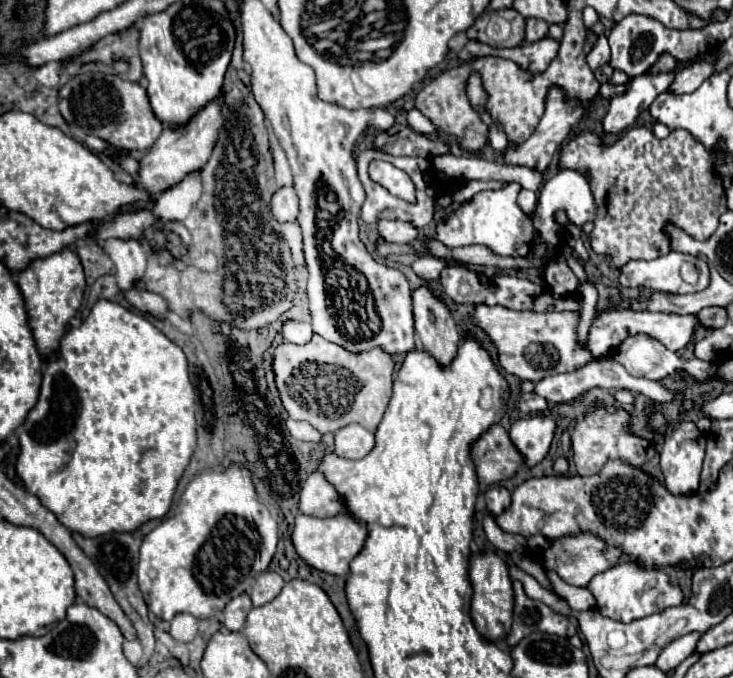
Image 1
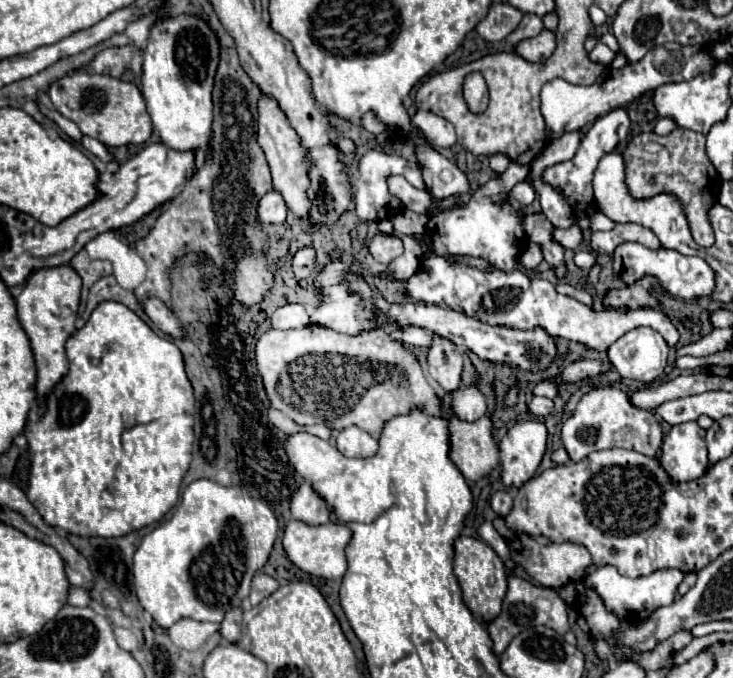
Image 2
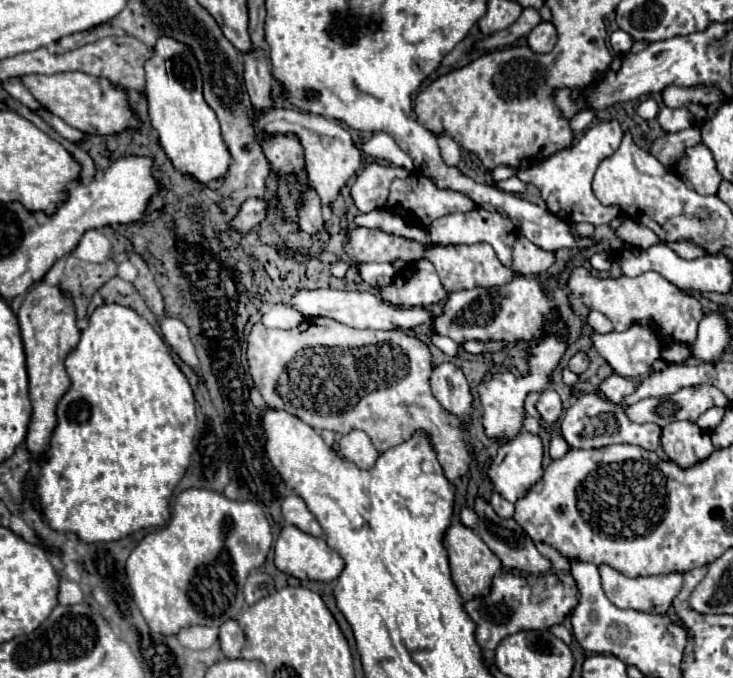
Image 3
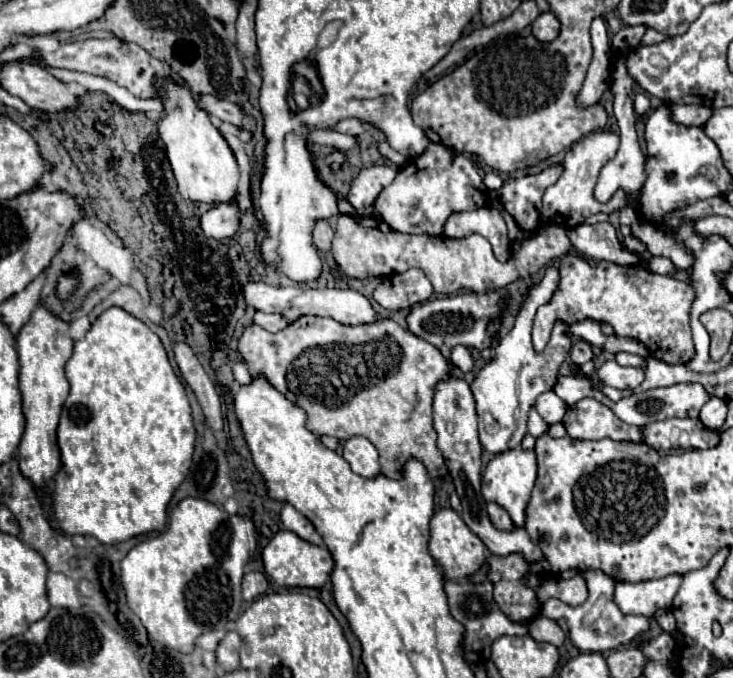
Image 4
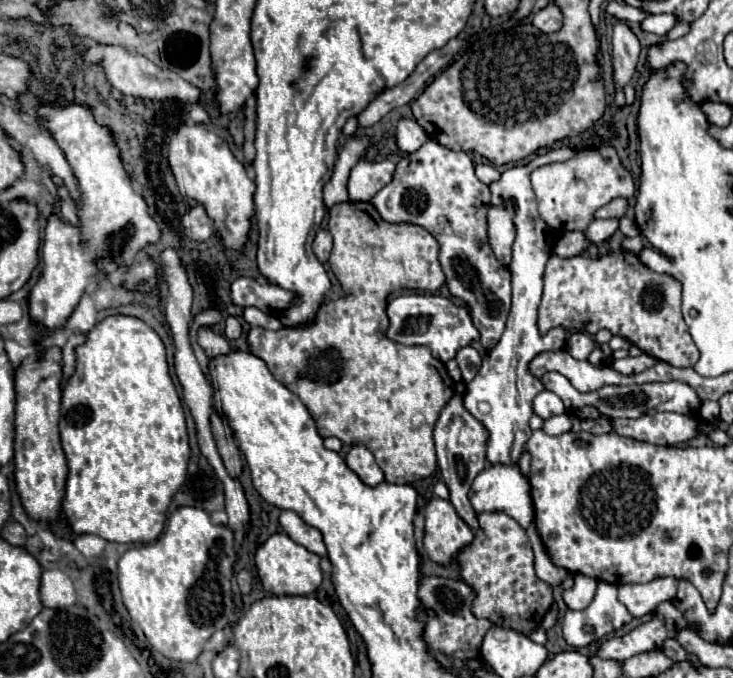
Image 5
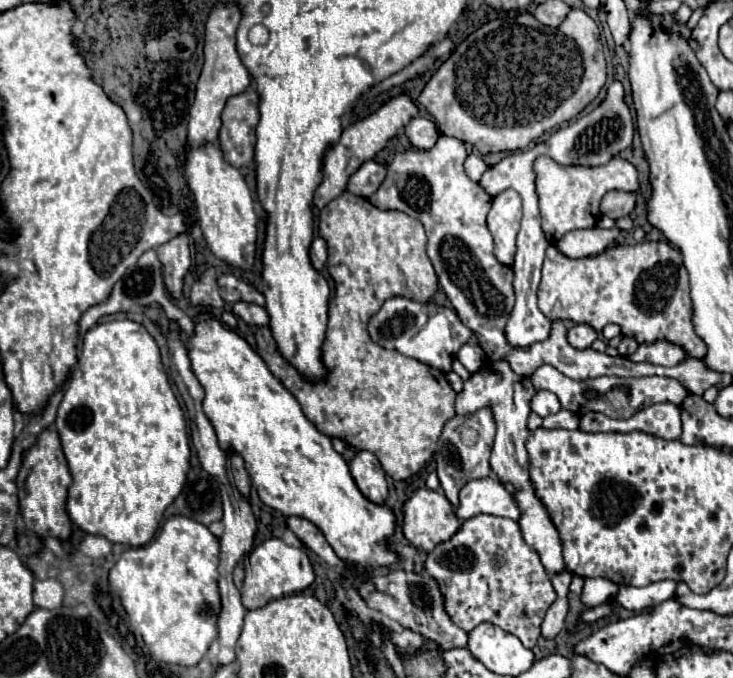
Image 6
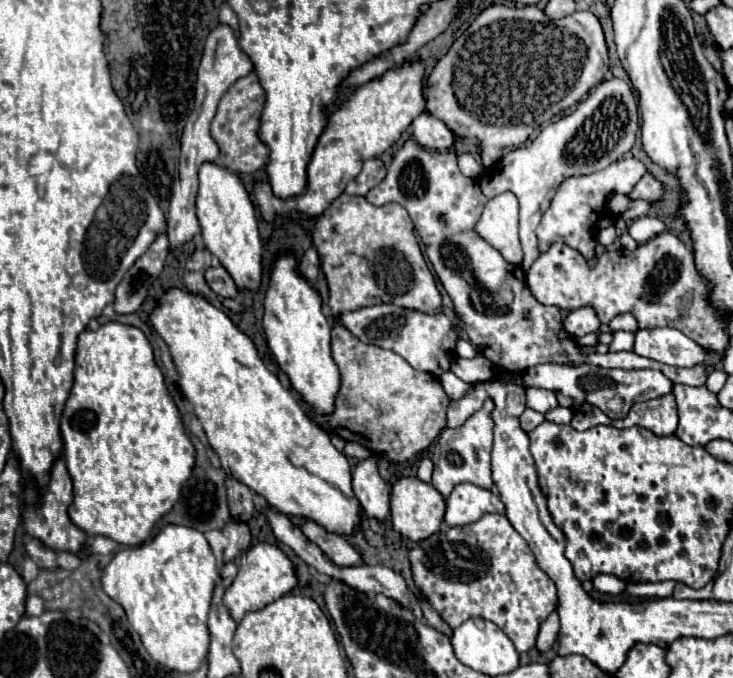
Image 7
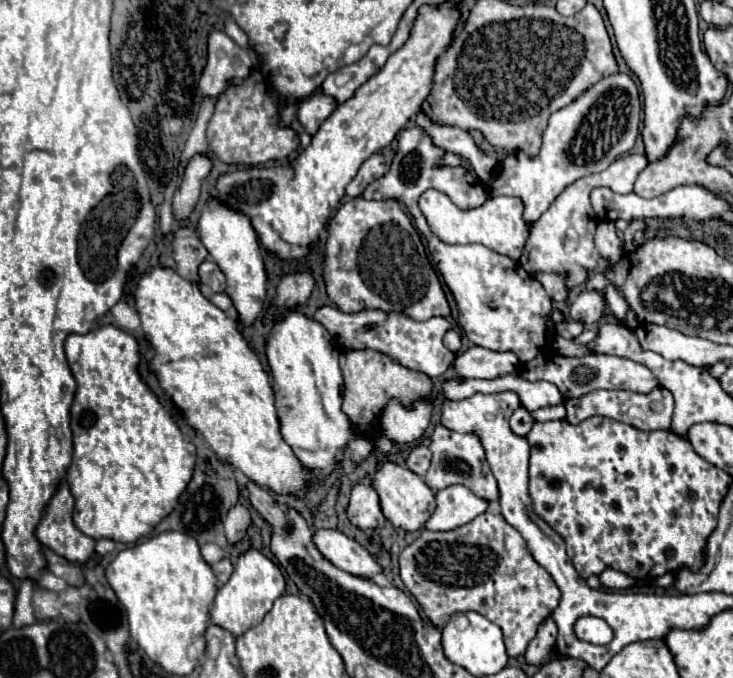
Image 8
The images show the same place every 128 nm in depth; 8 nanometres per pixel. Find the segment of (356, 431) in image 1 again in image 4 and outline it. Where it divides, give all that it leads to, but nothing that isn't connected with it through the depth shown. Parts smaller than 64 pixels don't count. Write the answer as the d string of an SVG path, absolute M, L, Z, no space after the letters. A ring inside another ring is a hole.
M352 436L344 444L344 460L350 464L352 472L364 478L376 478L380 474L378 450L374 444L362 436Z

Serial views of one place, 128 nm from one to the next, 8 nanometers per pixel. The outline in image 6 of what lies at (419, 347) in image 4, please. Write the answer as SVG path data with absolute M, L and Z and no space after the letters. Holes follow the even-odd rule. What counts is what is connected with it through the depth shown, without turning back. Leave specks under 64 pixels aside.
M342 192L320 212L318 234L328 244L326 268L336 282L336 296L328 308L328 330L322 346L322 360L328 368L326 380L322 384L304 382L296 368L292 368L280 356L272 332L268 328L260 328L256 332L256 350L270 368L270 372L284 384L286 390L294 394L306 418L322 434L340 438L356 450L368 450L376 454L386 474L390 474L394 480L406 480L418 470L422 470L432 458L444 424L454 416L456 392L448 384L444 372L434 370L426 364L418 364L418 360L410 360L400 352L386 350L374 344L366 332L366 320L370 320L370 316L374 316L374 312L378 312L378 308L394 296L404 296L422 303L432 301L436 294L438 278L434 274L430 258L426 256L424 226L420 220L410 218L400 210L380 210L362 196Z

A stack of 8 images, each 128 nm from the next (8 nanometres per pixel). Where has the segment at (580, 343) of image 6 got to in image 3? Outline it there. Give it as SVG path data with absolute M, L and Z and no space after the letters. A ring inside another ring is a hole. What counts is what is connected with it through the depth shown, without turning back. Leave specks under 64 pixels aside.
M578 352L578 354L574 354L574 356L570 358L570 370L572 370L572 372L582 374L586 368L588 368L588 358L586 358L586 354Z

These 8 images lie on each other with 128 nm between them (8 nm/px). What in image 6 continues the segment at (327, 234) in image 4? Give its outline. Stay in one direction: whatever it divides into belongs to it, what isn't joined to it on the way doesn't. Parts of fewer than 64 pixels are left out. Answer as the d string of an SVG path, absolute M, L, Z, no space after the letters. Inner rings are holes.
M314 238L310 246L310 262L316 270L320 270L326 264L326 242L322 238Z

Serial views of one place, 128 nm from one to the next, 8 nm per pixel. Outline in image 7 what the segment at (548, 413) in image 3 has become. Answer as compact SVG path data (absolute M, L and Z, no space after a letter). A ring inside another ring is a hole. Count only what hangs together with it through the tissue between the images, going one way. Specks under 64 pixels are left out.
M528 386L526 388L526 406L532 408L532 410L536 410L536 412L546 414L548 410L552 410L552 408L558 406L558 400L556 400L556 394L552 390Z

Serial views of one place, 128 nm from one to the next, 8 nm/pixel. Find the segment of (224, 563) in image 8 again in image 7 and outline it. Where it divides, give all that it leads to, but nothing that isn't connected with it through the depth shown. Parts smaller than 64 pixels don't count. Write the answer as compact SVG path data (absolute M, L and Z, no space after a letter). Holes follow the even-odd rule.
M226 562L226 564L222 564L222 568L220 568L220 578L222 578L222 586L224 586L224 588L228 588L228 586L232 584L236 572L238 572L238 568L236 568L234 562Z

